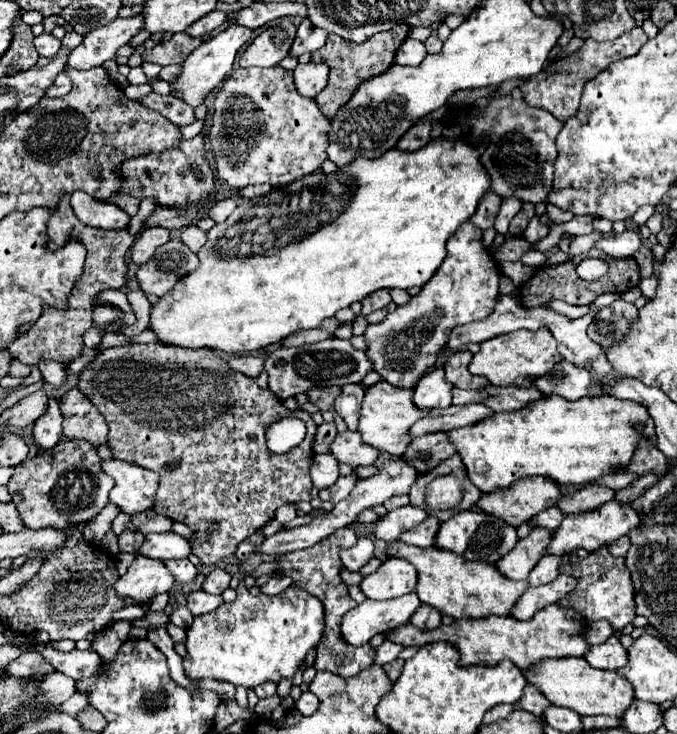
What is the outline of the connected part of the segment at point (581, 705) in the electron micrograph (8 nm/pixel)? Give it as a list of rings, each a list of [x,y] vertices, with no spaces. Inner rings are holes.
[[[564,658],[564,660],[542,660],[536,664],[536,672],[524,672],[528,682],[536,684],[540,692],[554,704],[564,706],[580,716],[616,716],[622,718],[622,714],[628,710],[628,704],[634,702],[632,684],[624,680],[624,676],[612,672],[612,670],[600,670],[590,666],[584,658]]]

